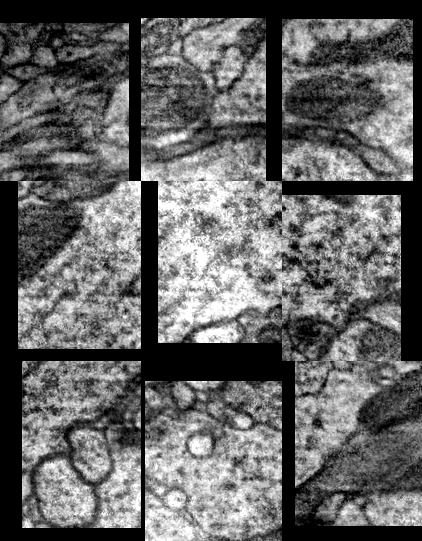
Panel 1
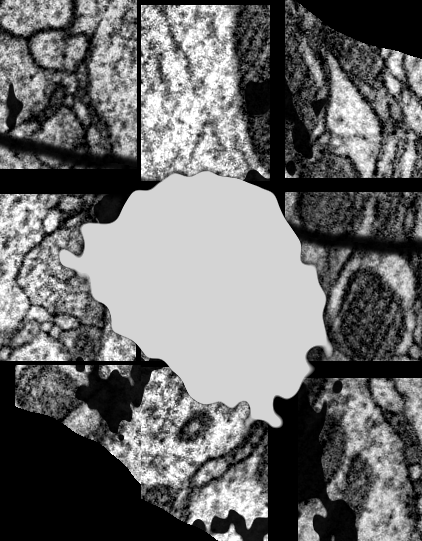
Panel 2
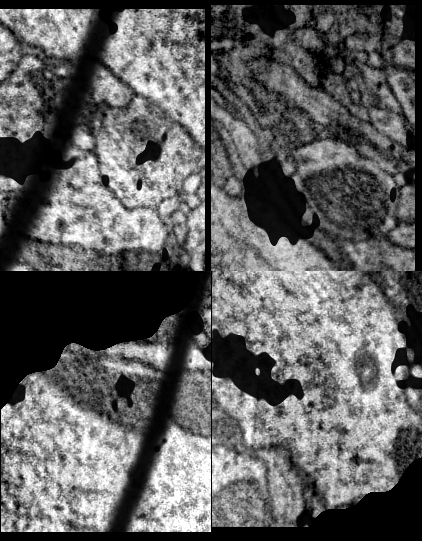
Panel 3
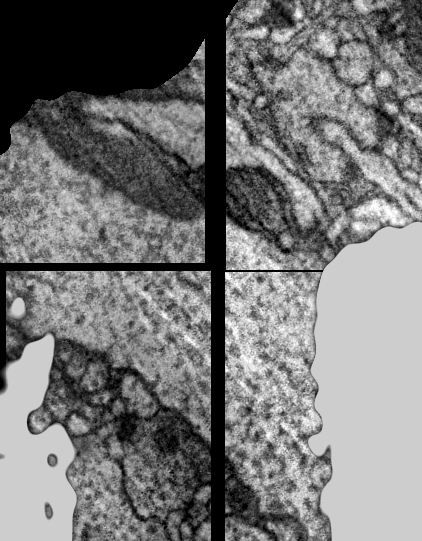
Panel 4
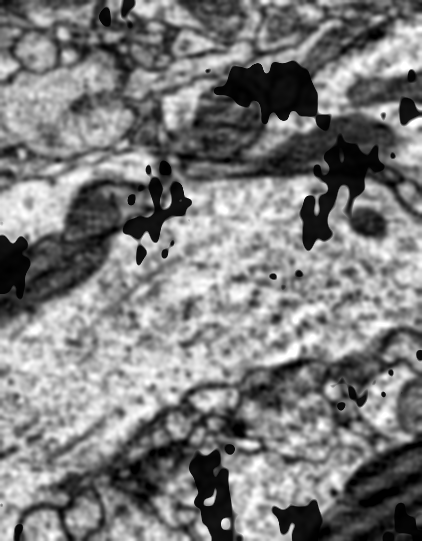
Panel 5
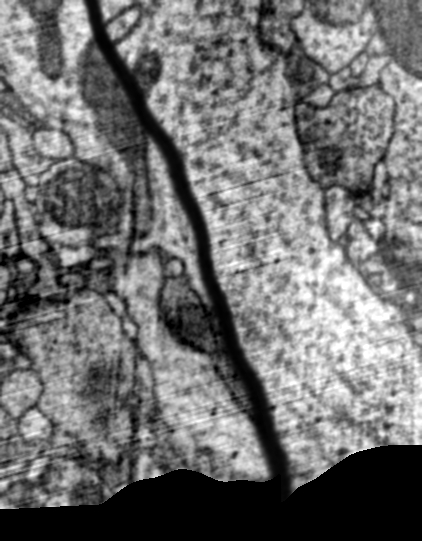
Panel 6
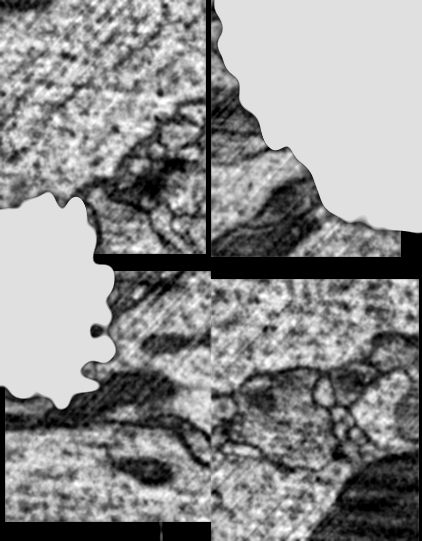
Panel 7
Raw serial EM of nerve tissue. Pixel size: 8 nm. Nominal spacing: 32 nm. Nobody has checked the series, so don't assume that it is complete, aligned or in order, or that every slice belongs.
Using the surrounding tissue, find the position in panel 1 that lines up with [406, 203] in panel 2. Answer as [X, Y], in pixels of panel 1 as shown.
[19, 130]

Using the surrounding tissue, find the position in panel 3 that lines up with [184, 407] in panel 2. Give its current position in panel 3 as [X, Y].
[344, 373]

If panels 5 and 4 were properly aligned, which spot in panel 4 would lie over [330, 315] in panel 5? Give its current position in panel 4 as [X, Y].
[277, 452]

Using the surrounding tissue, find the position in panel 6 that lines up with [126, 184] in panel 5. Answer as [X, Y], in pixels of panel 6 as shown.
[159, 294]

